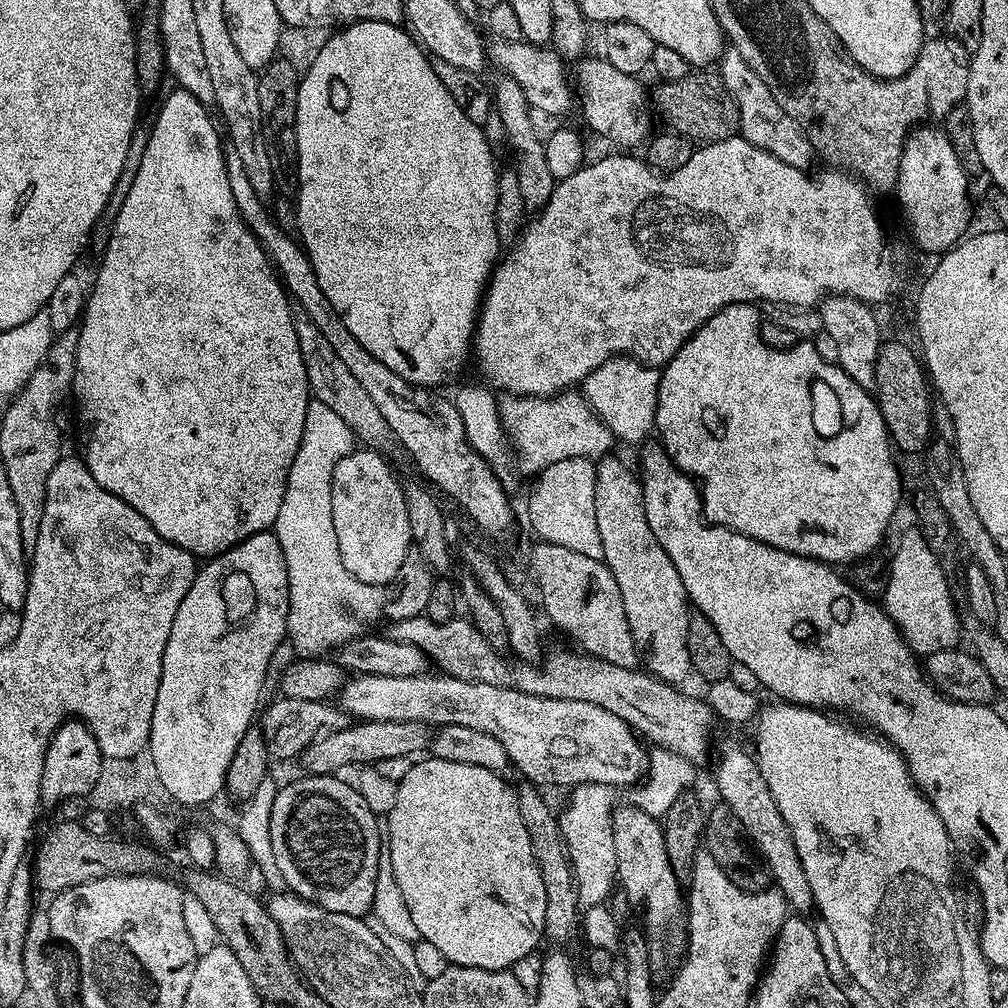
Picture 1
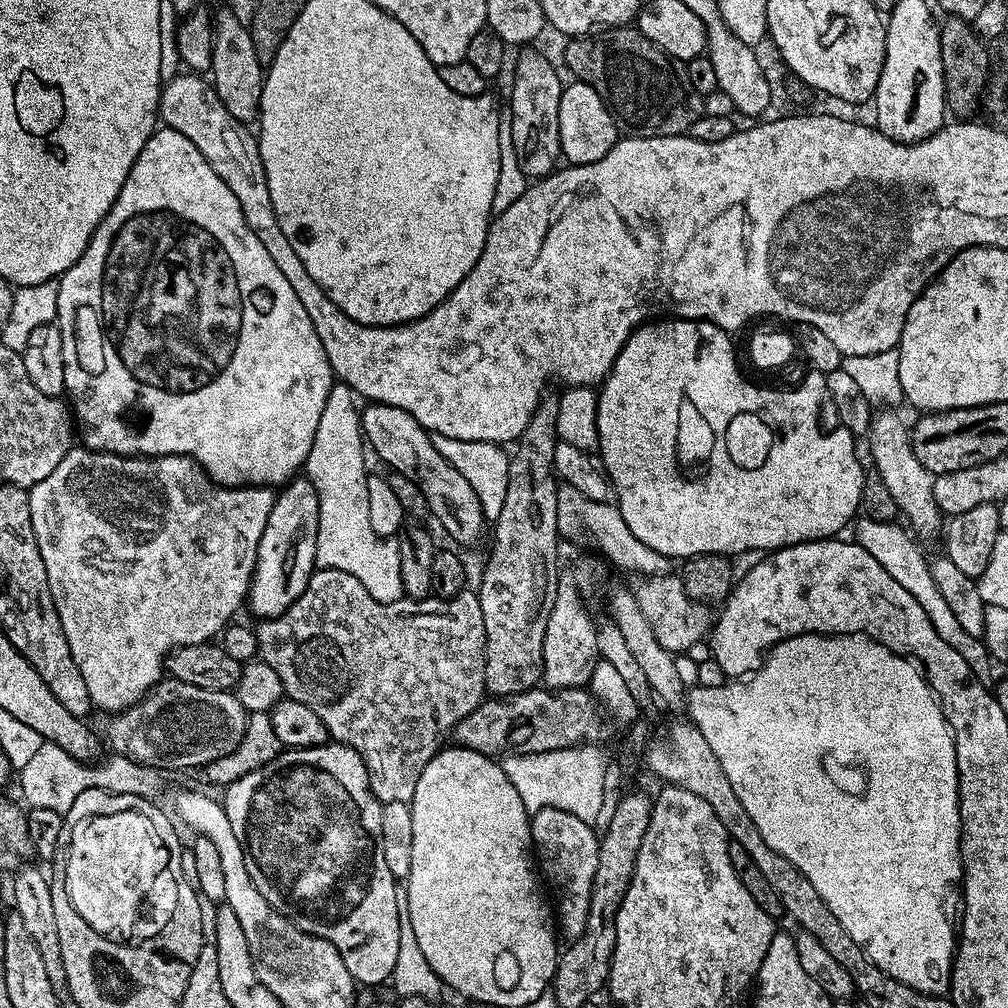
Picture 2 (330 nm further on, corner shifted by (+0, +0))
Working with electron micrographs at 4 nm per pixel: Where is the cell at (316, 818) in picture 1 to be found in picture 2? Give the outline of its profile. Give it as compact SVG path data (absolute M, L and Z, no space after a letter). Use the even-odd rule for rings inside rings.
M339 742L319 744L313 748L290 748L281 751L266 766L246 774L246 778L238 778L238 782L227 785L223 789L222 803L226 810L226 818L230 818L230 826L234 834L238 834L238 842L242 842L246 870L258 886L258 894L270 902L274 910L287 916L294 926L298 926L306 934L322 938L338 950L342 962L346 962L346 970L356 979L360 986L379 986L378 984L391 981L394 961L398 959L398 880L390 874L382 854L382 808L368 781L368 771L362 758L350 746Z

